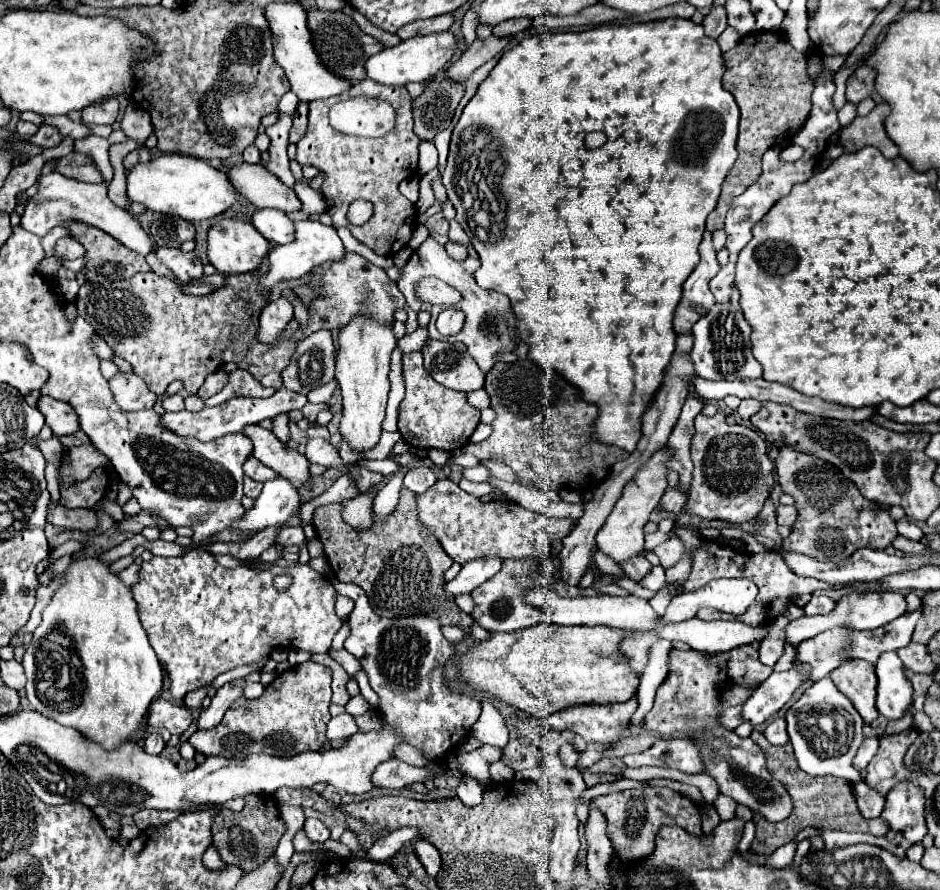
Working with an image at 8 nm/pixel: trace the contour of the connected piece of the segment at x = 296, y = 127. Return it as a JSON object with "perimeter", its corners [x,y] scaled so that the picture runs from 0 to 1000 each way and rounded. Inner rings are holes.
{"perimeter":[[[318,116],[316,118],[316,125],[312,129],[312,143],[307,147],[307,161],[316,161],[327,147],[327,118],[329,116]]]}

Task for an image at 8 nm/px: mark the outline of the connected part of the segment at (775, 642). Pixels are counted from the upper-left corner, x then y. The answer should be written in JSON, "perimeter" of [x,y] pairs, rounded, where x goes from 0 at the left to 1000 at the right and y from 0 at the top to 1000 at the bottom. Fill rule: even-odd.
{"perimeter":[[[835,693],[824,696],[824,700],[820,700],[818,707],[818,716],[807,725],[807,743],[812,747],[822,749],[827,745],[827,740],[833,736],[835,731],[835,720],[833,720],[833,711],[835,711],[835,702],[839,698]]]}

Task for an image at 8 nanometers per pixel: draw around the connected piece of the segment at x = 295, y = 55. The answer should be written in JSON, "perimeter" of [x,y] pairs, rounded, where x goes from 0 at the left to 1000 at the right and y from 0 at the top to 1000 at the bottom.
{"perimeter":[[[314,1],[286,3],[282,8],[282,17],[284,17],[286,30],[288,30],[288,39],[290,39],[290,64],[301,75],[301,80],[310,93],[310,102],[316,107],[318,113],[346,111],[346,109],[363,107],[371,100],[373,93],[369,89],[354,84],[352,80],[348,80],[341,73],[341,69],[333,55],[333,48],[331,48],[331,37],[327,33],[327,15],[320,3],[314,3]]]}

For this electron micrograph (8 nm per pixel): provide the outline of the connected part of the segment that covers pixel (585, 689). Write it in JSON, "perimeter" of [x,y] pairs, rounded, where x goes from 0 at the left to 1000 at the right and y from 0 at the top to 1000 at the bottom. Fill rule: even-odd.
{"perimeter":[[[576,700],[548,711],[522,711],[518,720],[501,727],[488,743],[488,756],[501,772],[522,779],[533,788],[571,806],[624,790],[661,790],[680,772],[680,758],[671,754],[659,731],[663,709],[650,704],[599,704]]]}

